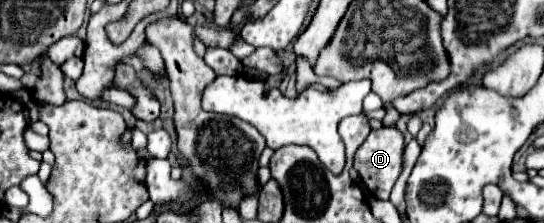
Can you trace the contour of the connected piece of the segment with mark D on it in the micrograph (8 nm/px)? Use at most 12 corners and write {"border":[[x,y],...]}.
{"border":[[378,128],[353,167],[376,198],[388,200],[402,172],[404,134]]}

